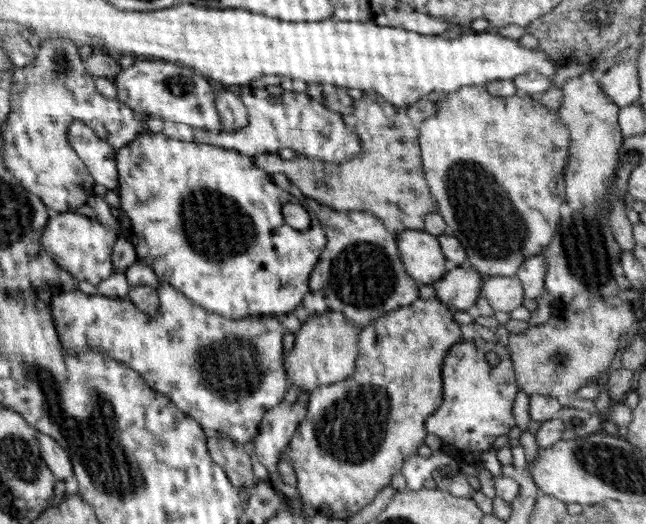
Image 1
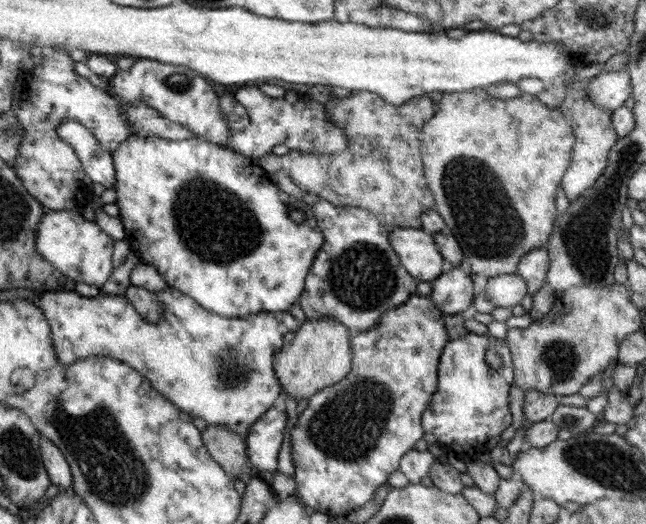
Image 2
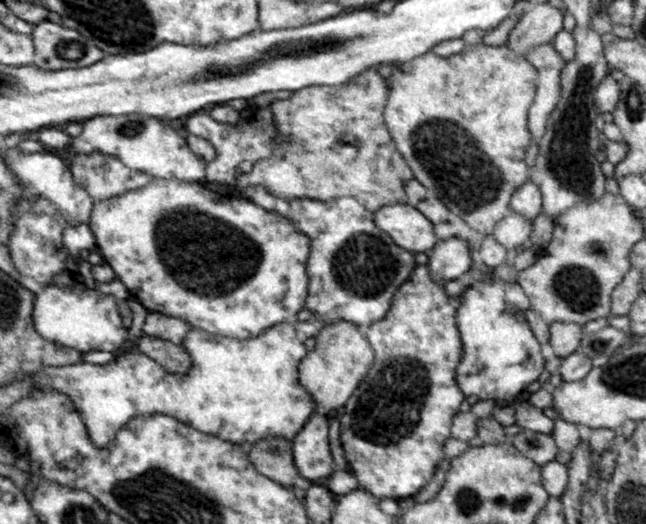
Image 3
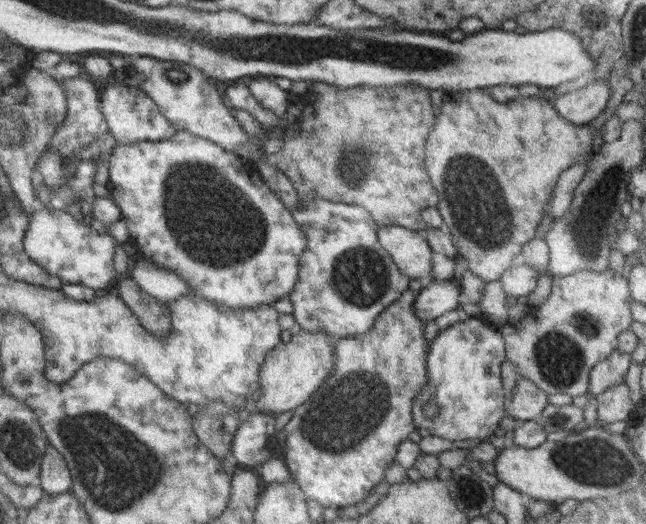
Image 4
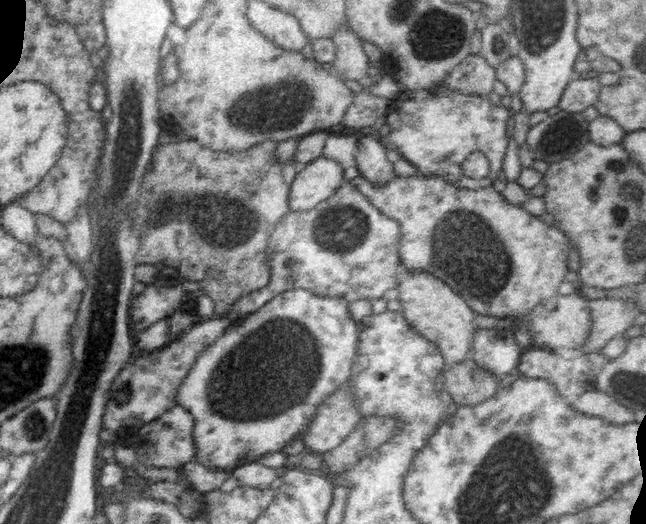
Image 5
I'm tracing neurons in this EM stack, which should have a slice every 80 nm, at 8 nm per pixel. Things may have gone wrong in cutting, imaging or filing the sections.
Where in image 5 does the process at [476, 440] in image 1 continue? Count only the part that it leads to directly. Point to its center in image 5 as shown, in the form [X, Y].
[434, 130]

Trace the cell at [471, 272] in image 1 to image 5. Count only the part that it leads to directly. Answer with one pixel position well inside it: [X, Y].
[372, 161]

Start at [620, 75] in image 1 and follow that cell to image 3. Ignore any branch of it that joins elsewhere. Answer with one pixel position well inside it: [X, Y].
[542, 24]

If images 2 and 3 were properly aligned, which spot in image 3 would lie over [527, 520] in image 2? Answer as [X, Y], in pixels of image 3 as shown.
[592, 452]

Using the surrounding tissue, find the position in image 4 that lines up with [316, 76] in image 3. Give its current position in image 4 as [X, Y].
[369, 82]

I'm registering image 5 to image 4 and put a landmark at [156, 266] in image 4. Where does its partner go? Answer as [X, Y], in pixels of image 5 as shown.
[315, 429]

